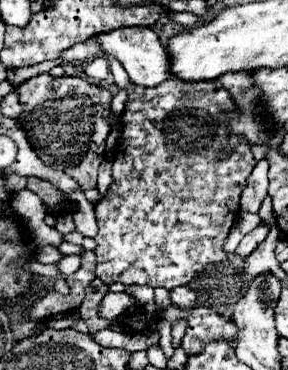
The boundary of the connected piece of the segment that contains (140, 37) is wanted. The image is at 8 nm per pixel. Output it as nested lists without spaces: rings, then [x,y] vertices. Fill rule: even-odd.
[[[125,27],[125,29],[115,29],[111,33],[93,35],[91,39],[99,43],[103,53],[115,57],[125,67],[125,71],[129,73],[131,83],[135,83],[135,85],[155,87],[161,81],[173,79],[173,75],[169,73],[169,55],[165,53],[165,47],[161,45],[161,41],[159,41],[159,37],[157,37],[157,33],[153,29]]]

